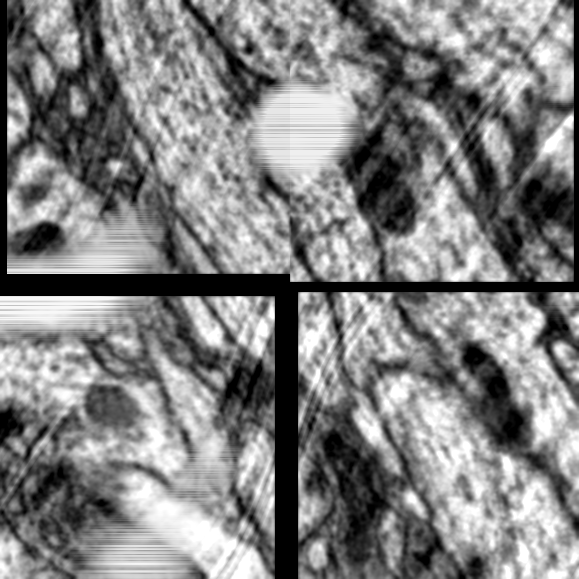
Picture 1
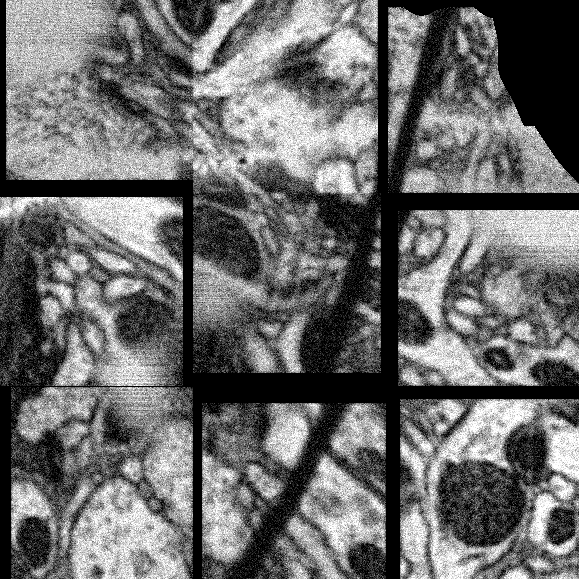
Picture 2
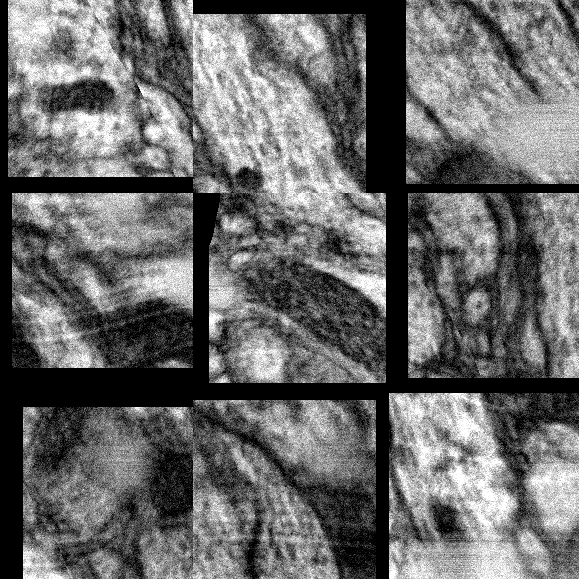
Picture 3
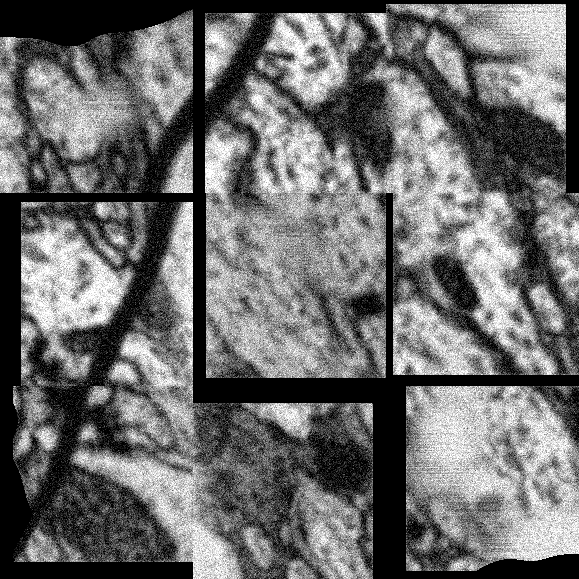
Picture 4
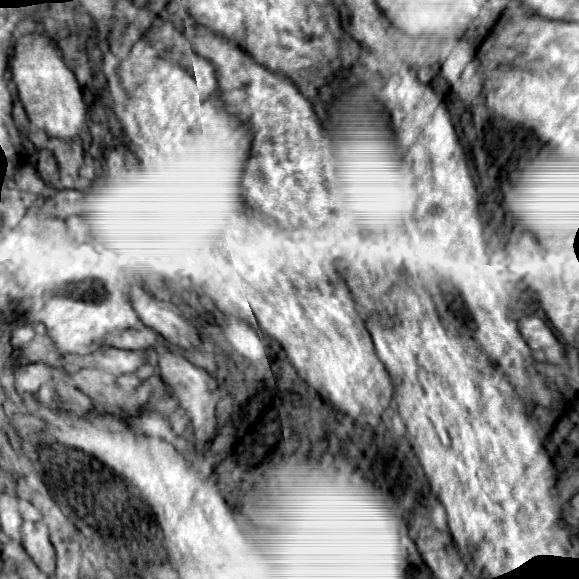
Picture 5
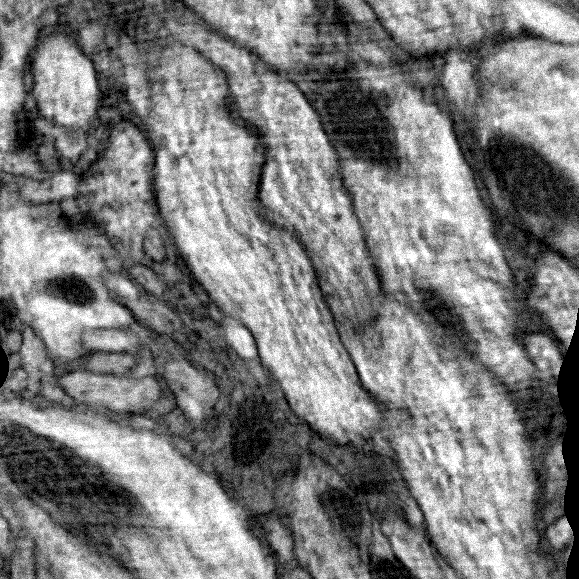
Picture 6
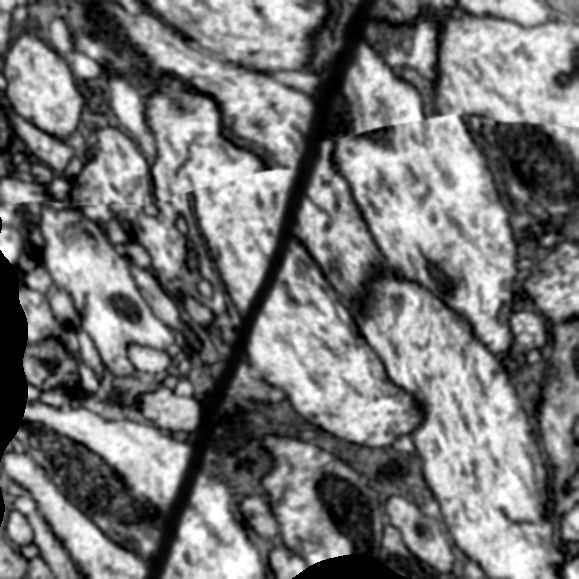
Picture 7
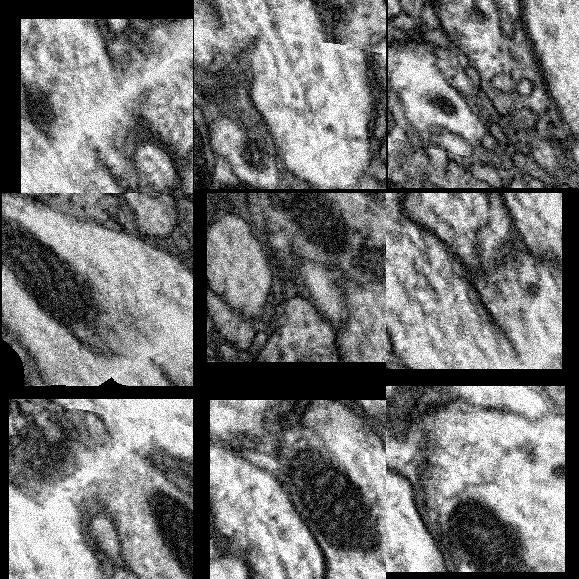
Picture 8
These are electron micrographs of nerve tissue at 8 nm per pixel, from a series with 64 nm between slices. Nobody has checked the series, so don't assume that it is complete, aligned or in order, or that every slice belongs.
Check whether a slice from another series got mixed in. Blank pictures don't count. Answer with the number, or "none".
2

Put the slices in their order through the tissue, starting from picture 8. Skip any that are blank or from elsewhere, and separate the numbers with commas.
8, 7, 6, 5, 4, 3, 1

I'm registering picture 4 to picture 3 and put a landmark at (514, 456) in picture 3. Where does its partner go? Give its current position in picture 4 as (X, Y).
(523, 202)

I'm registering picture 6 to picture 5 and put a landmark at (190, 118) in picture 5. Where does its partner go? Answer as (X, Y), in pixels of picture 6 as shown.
(204, 95)

